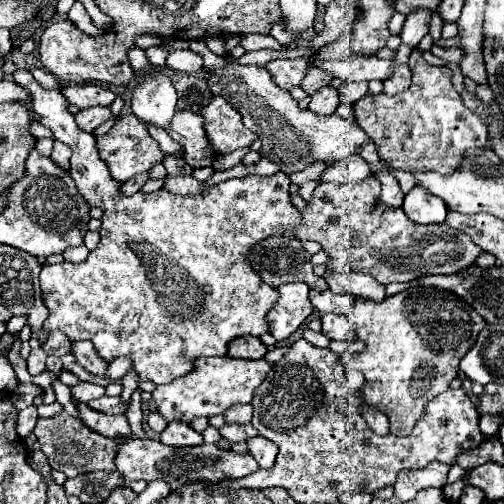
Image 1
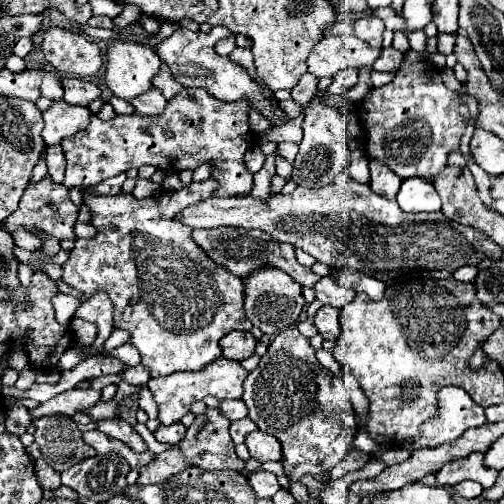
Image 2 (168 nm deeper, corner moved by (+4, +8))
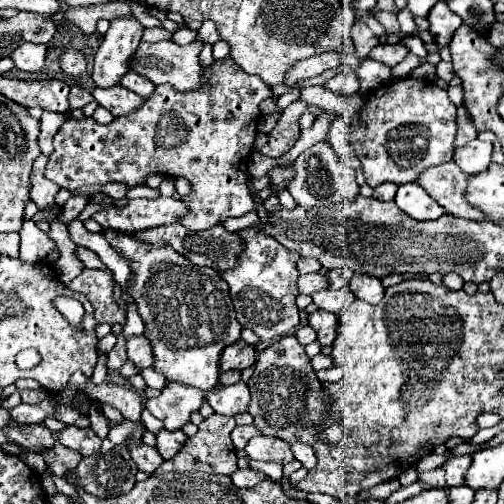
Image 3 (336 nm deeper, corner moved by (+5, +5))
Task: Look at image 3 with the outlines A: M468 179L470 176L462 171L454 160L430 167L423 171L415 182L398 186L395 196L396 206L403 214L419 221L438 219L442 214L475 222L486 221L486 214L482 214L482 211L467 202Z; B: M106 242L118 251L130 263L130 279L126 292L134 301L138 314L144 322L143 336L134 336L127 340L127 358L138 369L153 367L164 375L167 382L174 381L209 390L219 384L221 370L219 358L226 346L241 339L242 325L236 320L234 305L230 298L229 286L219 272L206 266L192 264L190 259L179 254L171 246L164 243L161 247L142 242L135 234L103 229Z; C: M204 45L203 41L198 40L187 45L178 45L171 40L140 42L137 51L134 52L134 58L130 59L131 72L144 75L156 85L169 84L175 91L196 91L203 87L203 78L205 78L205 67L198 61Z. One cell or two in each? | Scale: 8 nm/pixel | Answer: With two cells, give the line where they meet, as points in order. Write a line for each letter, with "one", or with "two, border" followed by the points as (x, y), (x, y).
A: two, border (415, 182), (443, 208), (445, 213)
B: two, border (143, 335), (151, 348), (153, 366)
C: one

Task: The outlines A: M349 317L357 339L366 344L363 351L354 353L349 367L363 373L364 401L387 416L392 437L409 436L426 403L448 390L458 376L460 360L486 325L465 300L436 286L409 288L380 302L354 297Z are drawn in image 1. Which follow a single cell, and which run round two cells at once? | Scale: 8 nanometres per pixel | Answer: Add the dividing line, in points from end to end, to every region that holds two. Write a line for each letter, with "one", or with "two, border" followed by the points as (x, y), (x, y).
A: one

